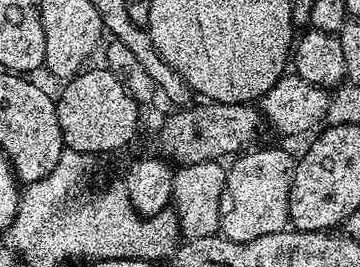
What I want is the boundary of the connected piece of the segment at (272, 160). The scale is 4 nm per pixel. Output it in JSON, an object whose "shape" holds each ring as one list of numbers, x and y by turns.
{"shape":[[280,147,249,149,233,158,220,202,220,230,230,241,255,241,266,233,278,233,289,226,290,185,294,181,297,156]]}

